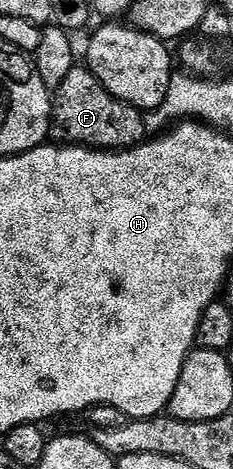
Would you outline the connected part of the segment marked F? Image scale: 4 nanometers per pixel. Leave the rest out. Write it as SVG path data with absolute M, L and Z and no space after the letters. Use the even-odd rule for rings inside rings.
M73 67L71 74L63 78L63 86L52 93L51 99L51 136L54 141L98 150L124 150L146 139L143 113L110 94L88 67Z

